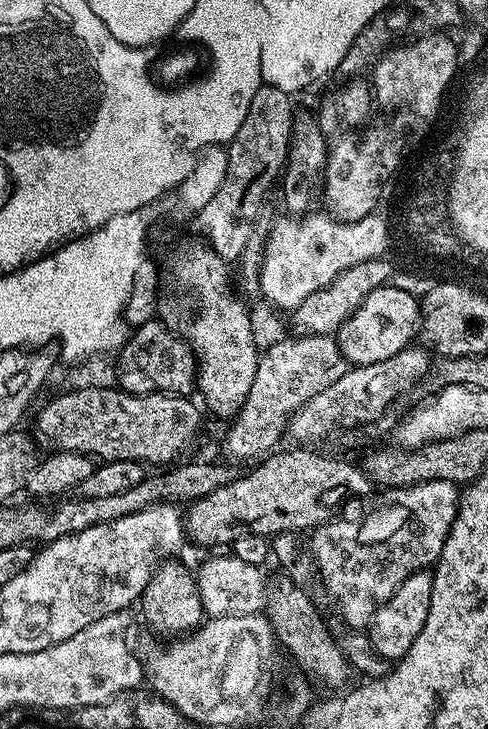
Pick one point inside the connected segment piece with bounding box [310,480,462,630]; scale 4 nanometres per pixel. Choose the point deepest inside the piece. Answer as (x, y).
(362, 560)

